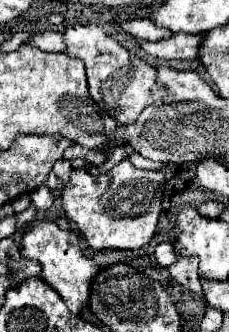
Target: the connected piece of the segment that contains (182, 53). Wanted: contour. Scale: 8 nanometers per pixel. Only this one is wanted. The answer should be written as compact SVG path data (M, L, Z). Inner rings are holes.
M174 33L170 39L162 41L144 41L136 37L136 43L152 57L158 59L196 59L200 49L200 35Z

